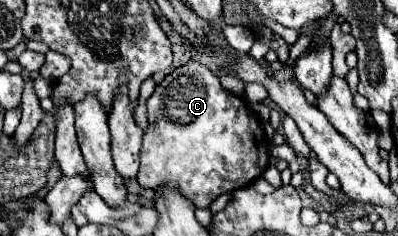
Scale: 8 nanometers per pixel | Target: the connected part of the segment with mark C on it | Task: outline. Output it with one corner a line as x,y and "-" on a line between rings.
187,63
169,73
147,99
149,127
143,133
141,169
137,181
143,189
157,191
159,187
173,185
195,207
209,207
219,195
241,189
253,183
269,165
269,139
261,129
257,115
237,95
225,91
219,79
201,63

